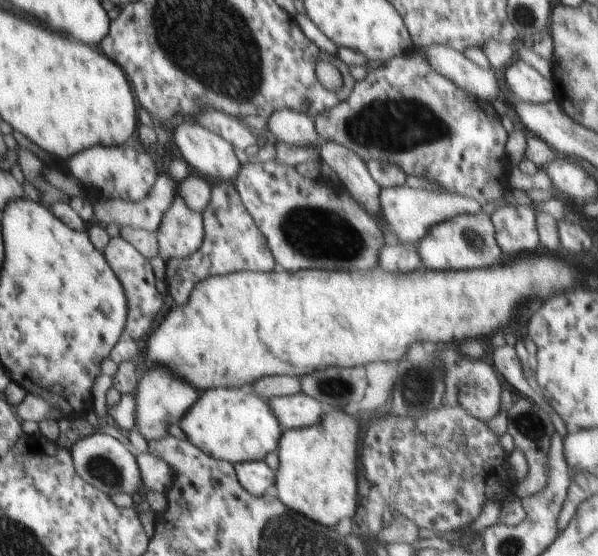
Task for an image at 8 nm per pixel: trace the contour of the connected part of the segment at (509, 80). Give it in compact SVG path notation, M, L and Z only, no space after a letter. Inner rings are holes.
M514 59L503 69L503 77L508 91L526 102L547 103L556 97L553 82L519 59Z

